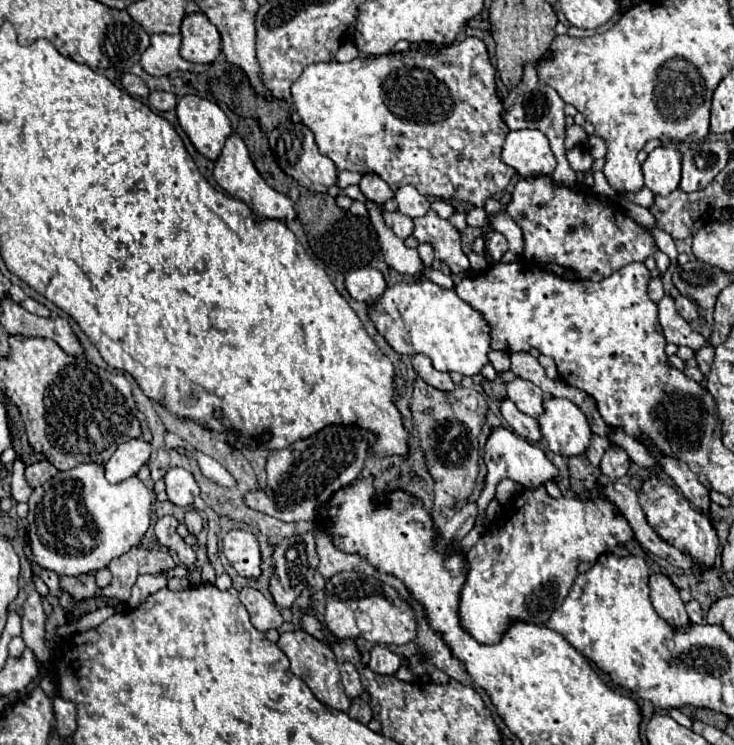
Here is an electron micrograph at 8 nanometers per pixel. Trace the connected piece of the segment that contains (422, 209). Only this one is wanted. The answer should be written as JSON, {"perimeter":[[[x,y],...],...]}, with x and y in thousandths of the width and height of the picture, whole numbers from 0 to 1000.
{"perimeter":[[[561,248],[545,251],[540,256],[540,270],[542,270],[542,283],[561,294],[575,291],[586,281],[586,270],[578,262],[572,262]]]}

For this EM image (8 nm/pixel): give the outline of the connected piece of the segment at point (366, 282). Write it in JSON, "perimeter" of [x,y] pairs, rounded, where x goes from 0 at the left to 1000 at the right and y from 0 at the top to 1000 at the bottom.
{"perimeter":[[[496,358],[474,366],[469,372],[469,383],[477,399],[485,404],[510,404],[526,388],[526,377],[520,366],[507,358]]]}

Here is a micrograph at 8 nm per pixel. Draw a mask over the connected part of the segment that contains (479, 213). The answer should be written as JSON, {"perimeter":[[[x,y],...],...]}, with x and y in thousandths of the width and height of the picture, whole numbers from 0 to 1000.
{"perimeter":[[[646,278],[635,286],[635,297],[640,305],[662,305],[665,302],[665,286],[657,278]]]}

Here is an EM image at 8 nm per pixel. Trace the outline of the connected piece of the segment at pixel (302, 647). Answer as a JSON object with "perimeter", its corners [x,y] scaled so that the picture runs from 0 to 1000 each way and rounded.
{"perimeter":[[[398,847],[398,850],[384,850],[376,866],[379,866],[379,868],[387,874],[387,879],[392,882],[392,887],[395,887],[395,901],[398,901],[403,909],[409,909],[409,911],[422,922],[422,928],[431,933],[433,941],[439,941],[441,946],[447,946],[447,949],[452,949],[452,952],[474,954],[477,938],[474,938],[474,933],[469,930],[469,922],[460,919],[463,903],[460,903],[458,882],[455,882],[452,871],[450,871],[444,863],[428,858],[425,852],[420,852],[420,850],[414,850],[414,847]]]}

